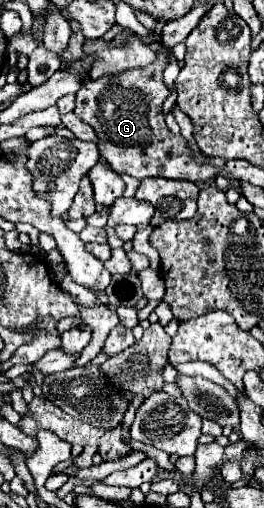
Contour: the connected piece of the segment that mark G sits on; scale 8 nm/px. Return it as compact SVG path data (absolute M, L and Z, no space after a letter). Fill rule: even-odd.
M162 45L154 63L142 69L128 69L126 73L106 75L100 79L86 79L86 85L76 93L74 113L98 133L98 151L118 175L126 173L136 179L166 177L186 179L192 183L214 179L220 169L208 163L198 163L184 137L176 137L164 123L162 103L170 89L162 81L168 65L170 47Z

